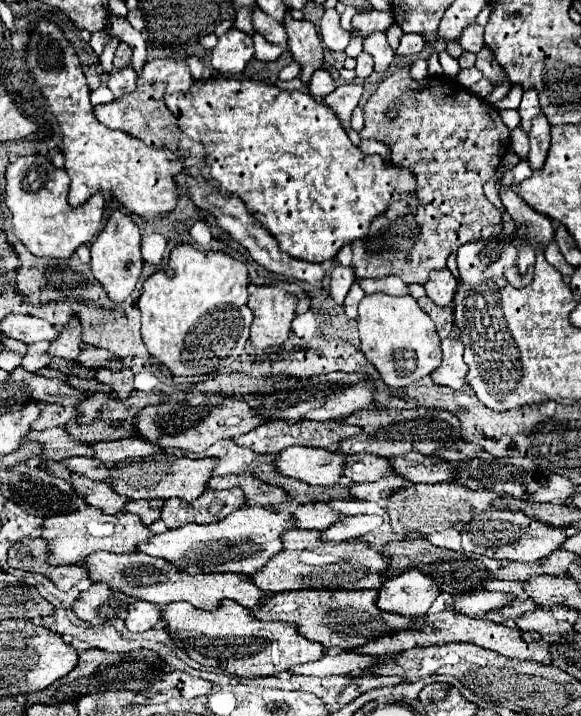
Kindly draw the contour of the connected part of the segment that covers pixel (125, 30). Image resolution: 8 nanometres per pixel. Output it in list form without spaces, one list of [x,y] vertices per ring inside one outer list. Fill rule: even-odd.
[[[109,14],[109,22],[107,22],[107,34],[113,36],[113,38],[119,38],[121,42],[127,42],[131,48],[133,48],[133,68],[135,72],[139,74],[143,64],[145,64],[145,56],[147,56],[147,42],[145,38],[141,36],[141,32],[137,32],[127,18],[123,16],[115,16],[115,14]]]

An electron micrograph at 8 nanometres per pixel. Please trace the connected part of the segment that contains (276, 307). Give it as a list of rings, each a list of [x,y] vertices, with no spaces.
[[[251,286],[249,308],[253,310],[251,344],[257,350],[281,348],[291,334],[297,296],[279,286]]]

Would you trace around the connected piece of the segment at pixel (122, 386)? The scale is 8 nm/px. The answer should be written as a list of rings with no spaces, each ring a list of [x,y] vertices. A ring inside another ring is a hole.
[[[99,368],[97,370],[97,380],[103,384],[109,384],[113,388],[113,392],[117,394],[117,398],[125,400],[129,398],[129,394],[133,392],[133,370],[131,368],[123,368],[119,372],[113,372],[109,368]]]

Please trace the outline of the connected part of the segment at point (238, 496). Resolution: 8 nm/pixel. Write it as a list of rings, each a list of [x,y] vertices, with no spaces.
[[[239,488],[233,490],[205,490],[197,500],[165,500],[161,510],[161,520],[167,528],[179,528],[189,522],[195,524],[213,524],[223,520],[229,512],[241,508],[245,504],[245,496]]]

